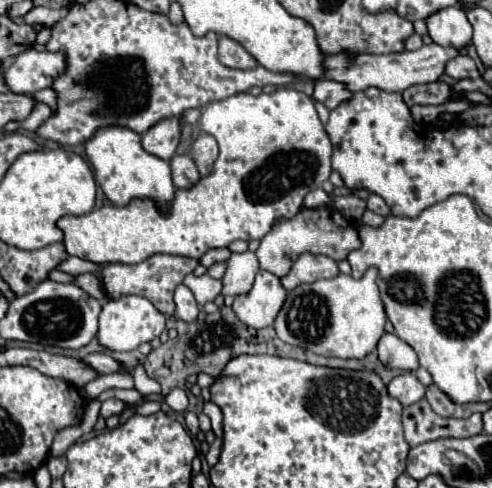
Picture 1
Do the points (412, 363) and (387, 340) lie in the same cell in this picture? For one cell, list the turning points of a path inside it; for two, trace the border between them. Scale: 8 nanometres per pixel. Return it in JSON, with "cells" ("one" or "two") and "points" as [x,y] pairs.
{"cells":"one","points":[[398,355]]}

